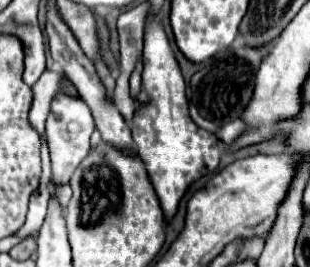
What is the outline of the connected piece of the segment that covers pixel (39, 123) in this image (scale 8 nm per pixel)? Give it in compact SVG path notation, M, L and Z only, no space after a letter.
M47 69L39 81L33 85L33 107L31 107L31 113L29 113L29 119L33 123L33 127L43 133L45 131L45 119L49 115L49 105L55 97L55 93L59 91L65 91L65 93L71 93L75 97L79 97L77 89L65 79L63 71L53 71L53 69Z

